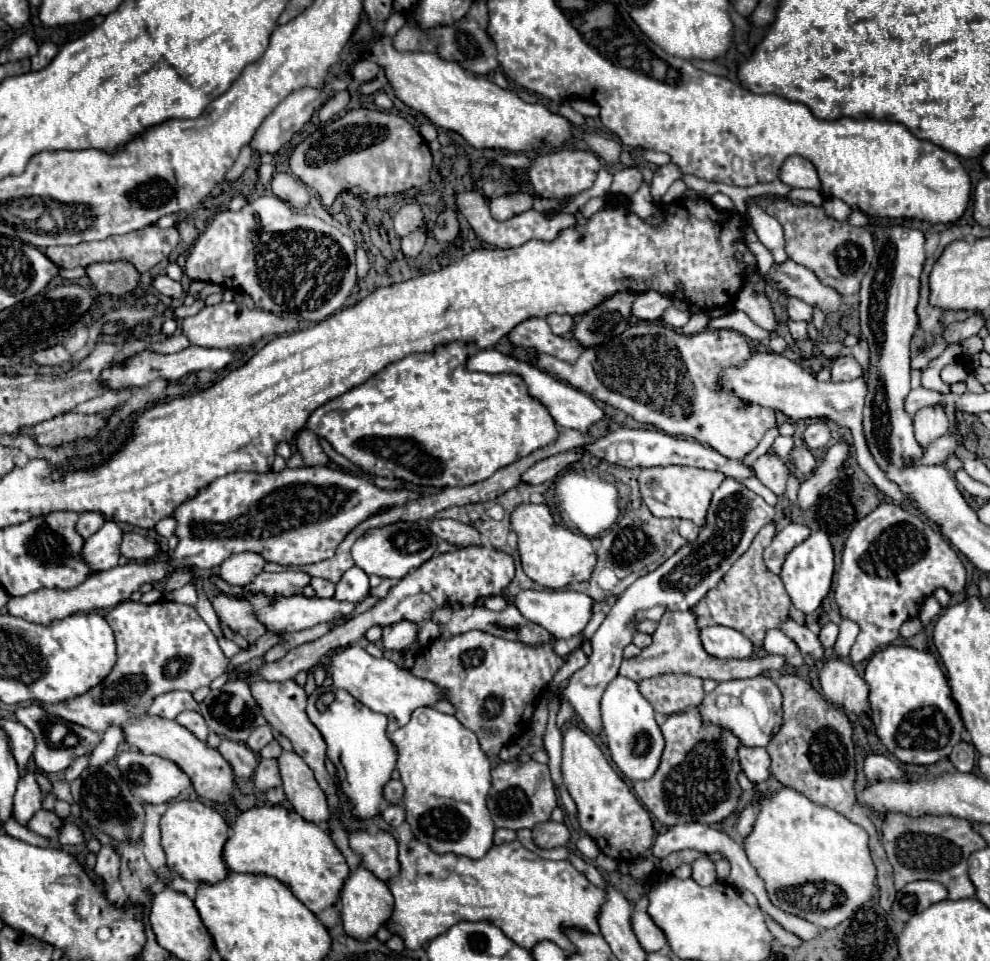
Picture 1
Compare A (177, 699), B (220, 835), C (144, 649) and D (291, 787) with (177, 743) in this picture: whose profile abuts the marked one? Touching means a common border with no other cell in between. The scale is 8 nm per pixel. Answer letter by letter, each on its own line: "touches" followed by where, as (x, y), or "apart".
A: touches (161, 716)
B: touches (203, 800)
C: touches (135, 718)
D: apart

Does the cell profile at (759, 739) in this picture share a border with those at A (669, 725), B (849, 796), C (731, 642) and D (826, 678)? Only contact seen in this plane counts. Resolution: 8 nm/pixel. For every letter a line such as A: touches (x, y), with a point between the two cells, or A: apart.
A: touches (719, 726)
B: touches (782, 711)
C: apart
D: apart

